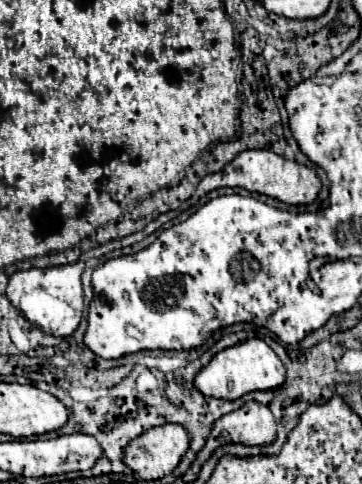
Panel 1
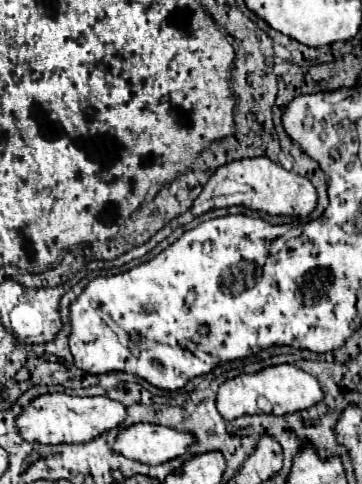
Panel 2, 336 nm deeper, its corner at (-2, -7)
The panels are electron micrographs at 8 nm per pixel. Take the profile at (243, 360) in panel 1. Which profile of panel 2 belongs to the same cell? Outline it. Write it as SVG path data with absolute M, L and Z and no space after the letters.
M282 363L282 365L264 367L258 373L242 373L242 375L236 375L234 379L224 381L216 395L216 409L224 419L232 421L232 419L248 415L248 413L260 413L260 409L256 405L258 397L266 397L272 403L274 415L288 415L288 413L302 411L302 409L308 409L310 405L318 403L322 399L322 389L320 389L316 377L308 375L306 371L302 371L290 363Z

